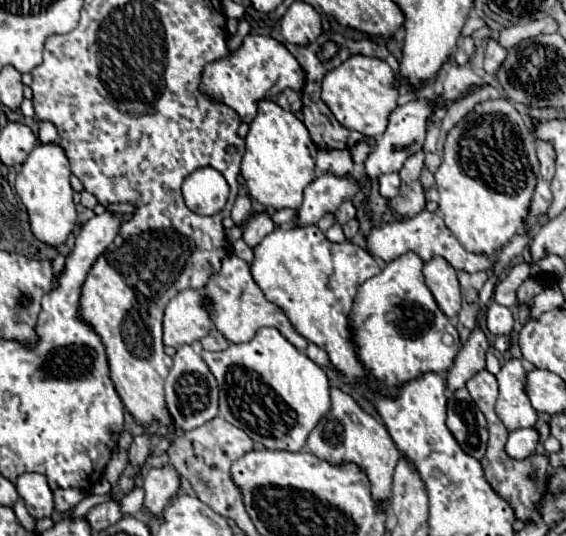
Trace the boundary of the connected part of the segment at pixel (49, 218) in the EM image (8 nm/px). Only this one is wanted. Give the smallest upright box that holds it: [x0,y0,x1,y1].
[16,143,78,247]

